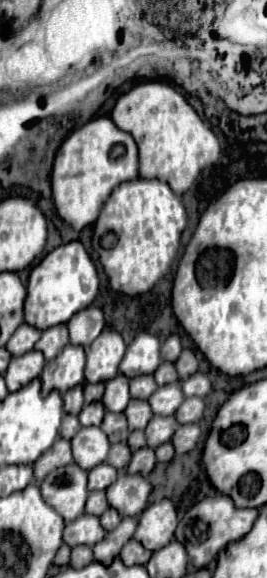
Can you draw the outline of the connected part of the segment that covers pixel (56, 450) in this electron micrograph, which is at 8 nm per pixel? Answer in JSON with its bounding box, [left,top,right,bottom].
[33,438,73,482]

